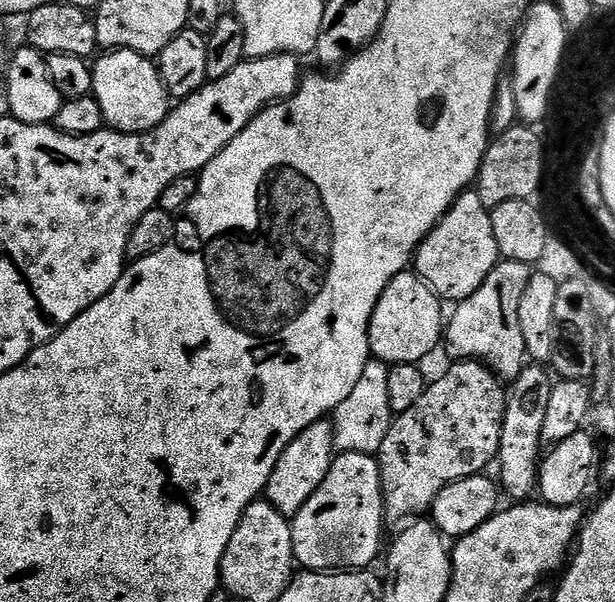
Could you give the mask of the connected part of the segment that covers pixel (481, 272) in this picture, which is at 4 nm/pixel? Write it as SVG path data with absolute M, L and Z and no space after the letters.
M474 190L463 192L450 210L430 230L430 234L416 247L414 271L428 283L441 301L459 302L470 298L490 278L490 270L502 257L498 241L494 239L494 222L490 209Z

